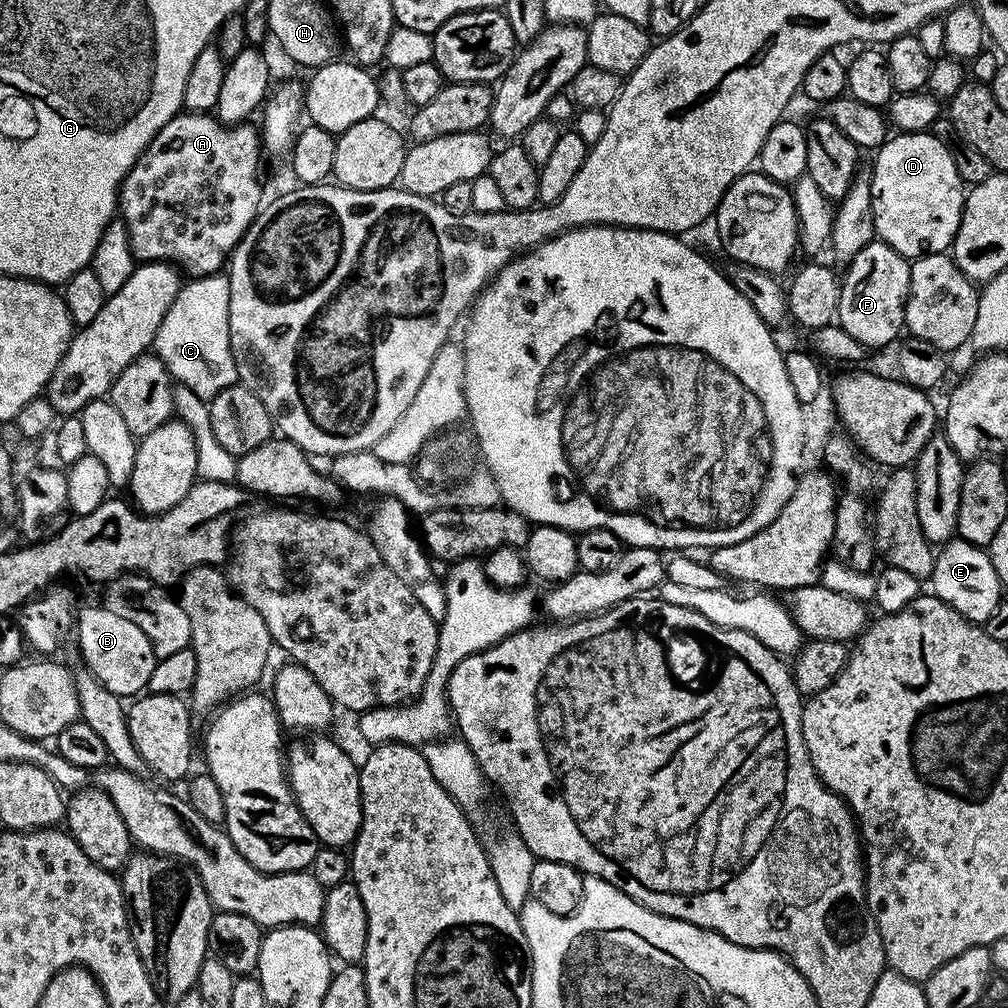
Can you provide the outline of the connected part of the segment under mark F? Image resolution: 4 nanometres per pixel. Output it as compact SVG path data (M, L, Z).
M877 238L862 246L862 250L858 250L858 254L854 254L854 258L847 261L846 268L848 273L843 273L840 286L838 323L846 330L846 334L850 334L850 338L858 338L858 342L862 342L865 349L884 348L899 334L900 328L902 332L905 327L904 305L908 302L912 265L905 256L898 254L898 250Z

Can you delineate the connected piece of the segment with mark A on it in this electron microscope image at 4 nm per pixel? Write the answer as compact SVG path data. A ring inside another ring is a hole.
M181 111L172 117L166 126L154 134L154 138L142 150L142 154L134 162L134 166L124 175L120 183L120 194L118 197L118 216L124 221L128 237L130 238L130 250L132 255L140 262L167 262L177 269L182 270L183 275L188 278L212 276L219 273L229 263L230 257L240 239L246 234L246 230L256 219L257 212L261 209L260 191L262 187L262 176L260 178L260 156L262 157L262 136L259 131L251 128L251 123L224 124L216 119L215 115L203 112Z

